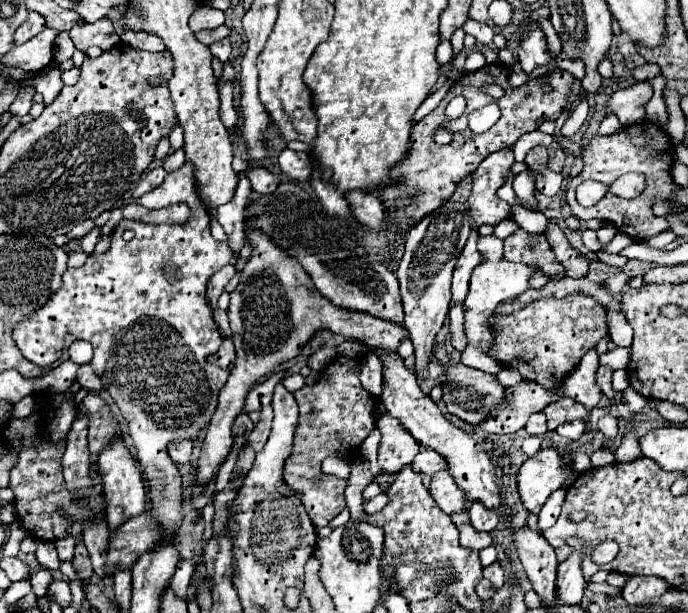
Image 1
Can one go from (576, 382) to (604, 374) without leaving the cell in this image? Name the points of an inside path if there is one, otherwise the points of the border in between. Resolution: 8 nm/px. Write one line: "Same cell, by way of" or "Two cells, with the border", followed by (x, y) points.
Two cells, with the border (600, 366), (598, 368), (596, 378), (597, 385), (599, 385), (601, 391), (604, 394)

